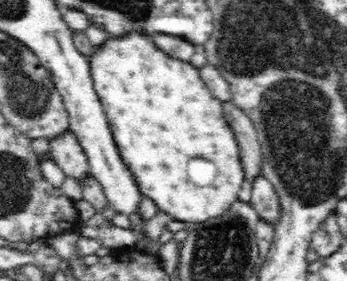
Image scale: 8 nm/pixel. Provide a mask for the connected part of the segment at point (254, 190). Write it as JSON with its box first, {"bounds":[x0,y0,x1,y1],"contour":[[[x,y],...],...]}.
{"bounds":[251,172,279,223],"contour":[[[261,172],[255,174],[255,180],[251,182],[251,206],[262,218],[275,223],[279,216],[279,199],[270,180]]]}

